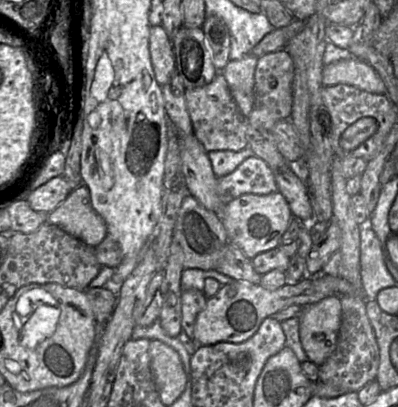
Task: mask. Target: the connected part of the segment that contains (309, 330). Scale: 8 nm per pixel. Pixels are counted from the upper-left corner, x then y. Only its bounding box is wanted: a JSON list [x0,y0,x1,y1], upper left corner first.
[299,295,341,366]

